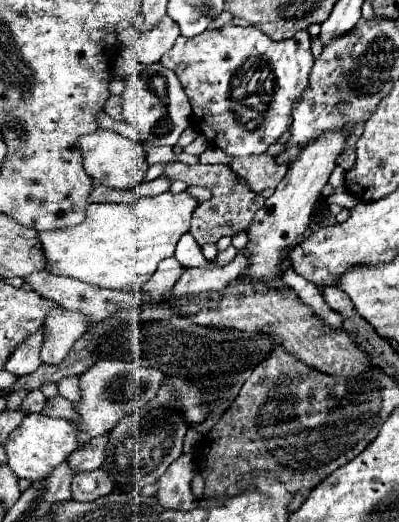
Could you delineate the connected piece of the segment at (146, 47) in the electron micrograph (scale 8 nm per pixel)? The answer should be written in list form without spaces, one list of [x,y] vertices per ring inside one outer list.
[[[165,16],[159,26],[151,28],[149,32],[141,32],[135,44],[131,46],[131,54],[141,64],[153,64],[159,62],[161,56],[175,44],[179,36],[179,26],[175,26],[175,20]]]

